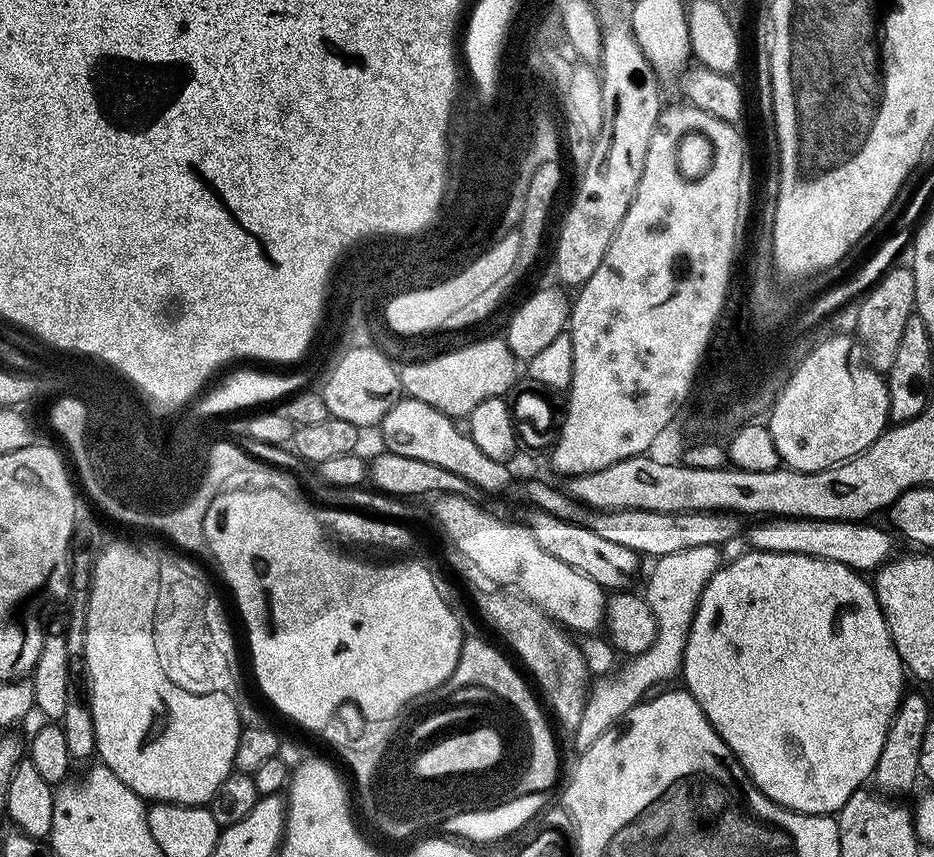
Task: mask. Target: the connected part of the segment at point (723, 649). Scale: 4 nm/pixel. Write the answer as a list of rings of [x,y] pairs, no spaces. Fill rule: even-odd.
[[[748,550],[745,556],[729,564],[727,561],[712,575],[692,619],[684,651],[683,687],[696,699],[706,718],[714,725],[717,734],[728,743],[734,759],[745,768],[758,790],[792,812],[805,812],[811,816],[839,813],[844,803],[865,787],[864,779],[867,781],[873,775],[883,743],[886,742],[887,730],[906,692],[904,663],[890,638],[888,623],[876,597],[875,587],[864,580],[867,579],[855,568],[847,568],[838,562],[802,554]]]

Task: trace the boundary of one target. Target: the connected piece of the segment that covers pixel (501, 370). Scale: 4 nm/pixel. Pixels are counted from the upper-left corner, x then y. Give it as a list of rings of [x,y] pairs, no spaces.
[[[507,339],[480,340],[477,344],[468,344],[465,348],[456,348],[453,352],[444,352],[441,356],[432,356],[429,360],[420,360],[417,364],[408,364],[399,369],[401,386],[411,399],[421,400],[434,406],[447,416],[467,417],[479,403],[487,399],[503,397],[511,393],[518,379],[516,373],[518,361],[508,348]]]

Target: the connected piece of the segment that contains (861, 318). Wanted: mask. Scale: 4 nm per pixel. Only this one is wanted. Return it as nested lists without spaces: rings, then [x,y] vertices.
[[[911,270],[896,271],[885,272],[867,292],[863,293],[859,301],[860,309],[856,312],[855,335],[864,345],[872,367],[881,374],[886,374],[890,370],[894,354],[898,354],[898,344],[902,342],[902,332],[906,330],[906,322],[914,314],[916,306],[914,274]]]

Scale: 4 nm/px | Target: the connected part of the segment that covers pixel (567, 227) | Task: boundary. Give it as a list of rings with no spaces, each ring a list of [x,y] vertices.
[[[620,12],[603,15],[603,32],[601,34],[601,68],[600,80],[602,94],[610,105],[610,119],[606,124],[608,141],[604,148],[597,147],[591,162],[583,169],[580,185],[572,196],[572,205],[564,216],[564,225],[560,228],[560,237],[556,240],[556,257],[552,264],[556,267],[555,283],[560,286],[569,284],[572,290],[579,289],[598,270],[602,258],[606,258],[606,250],[618,230],[622,226],[622,218],[626,218],[626,210],[630,210],[634,194],[638,190],[638,182],[642,182],[642,174],[646,166],[646,150],[650,150],[650,138],[656,133],[656,123],[662,111],[660,104],[660,80],[655,68],[646,58],[642,46],[636,41],[632,29],[632,21]]]

